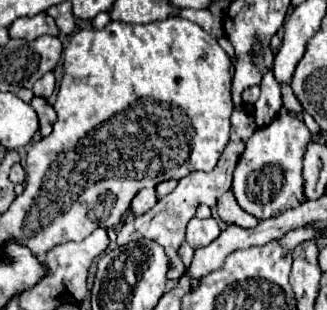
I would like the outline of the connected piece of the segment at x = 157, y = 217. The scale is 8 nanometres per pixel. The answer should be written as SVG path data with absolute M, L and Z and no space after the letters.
M240 108L240 110L234 110L232 114L232 138L226 146L226 150L222 152L216 168L212 172L192 172L188 176L184 176L178 186L164 198L158 200L158 204L154 208L150 208L146 214L142 216L136 216L132 222L124 222L124 226L120 228L118 232L118 244L124 246L132 240L140 240L140 238L148 238L148 240L156 240L164 250L166 250L166 256L170 258L170 268L168 268L168 280L180 280L182 274L186 272L182 260L178 258L178 246L182 244L184 240L184 232L186 232L186 224L190 222L190 218L194 216L196 208L200 204L208 204L210 208L216 206L218 198L230 190L230 184L232 184L232 170L244 150L244 142L252 136L252 132L256 130L256 120L254 116L246 110L246 108Z

